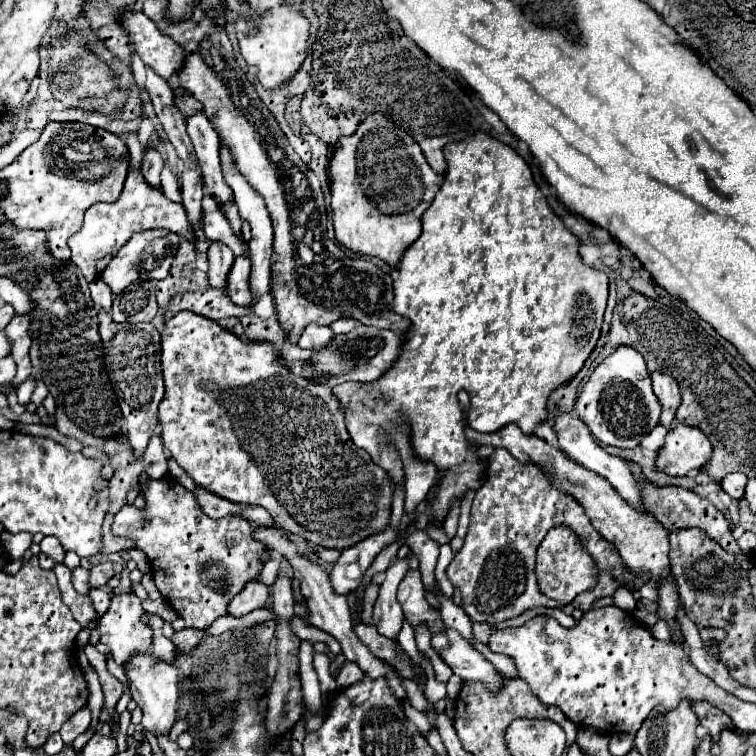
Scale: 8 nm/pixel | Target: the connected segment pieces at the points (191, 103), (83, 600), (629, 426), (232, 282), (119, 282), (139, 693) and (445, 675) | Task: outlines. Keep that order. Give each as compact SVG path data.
M184 92L184 94L180 94L180 96L174 96L174 104L176 104L176 108L180 110L180 114L182 114L184 118L190 118L192 114L204 110L204 104L202 104L200 100L192 98L188 92Z
M56 564L54 568L58 576L58 586L62 592L64 604L70 608L74 618L86 628L92 620L97 619L97 613L88 594L78 594L72 584L72 570L64 564Z
M620 346L594 370L592 378L578 394L574 410L590 428L594 438L598 438L602 444L636 448L642 436L650 434L660 424L662 406L652 392L652 382L644 358L632 348Z
M236 258L232 274L228 274L228 296L238 306L252 306L254 296L250 292L250 258Z
M168 230L138 232L116 254L116 258L110 262L108 270L104 270L102 282L106 282L110 286L112 294L120 294L124 288L128 288L134 282L164 280L168 276L168 272L170 272L172 258L176 256L176 246L178 246L178 234L172 234Z
M138 652L122 668L130 684L130 696L144 712L142 726L152 734L158 734L158 732L168 734L176 722L176 702L178 702L178 682L180 682L176 666L160 658L154 658L152 652Z
M436 656L436 664L434 664L434 674L436 674L436 680L440 682L448 682L450 676L452 676L452 670L448 664L444 664L438 656Z

